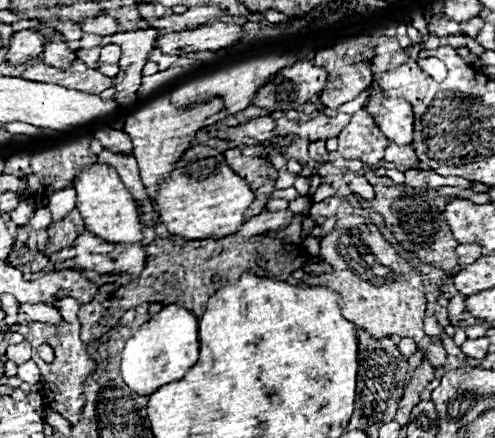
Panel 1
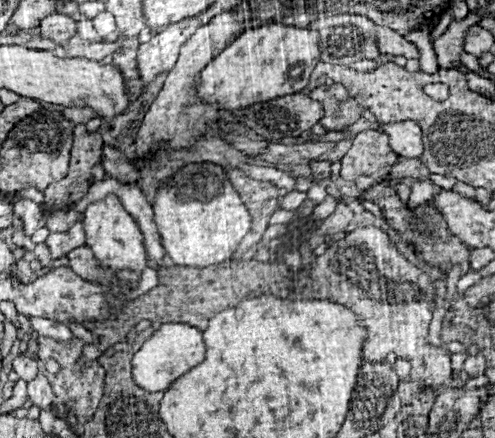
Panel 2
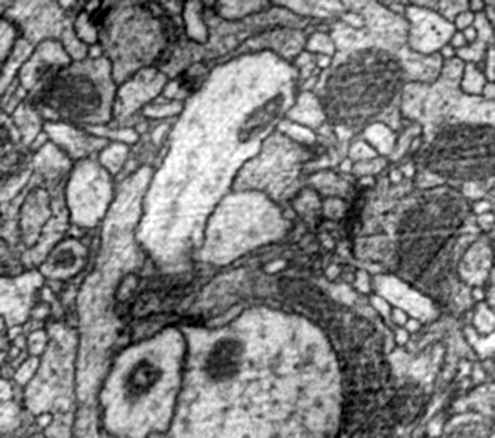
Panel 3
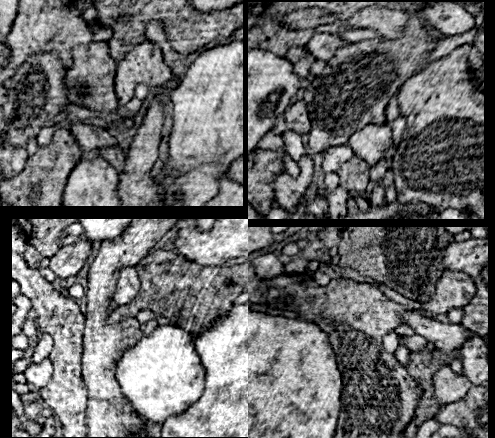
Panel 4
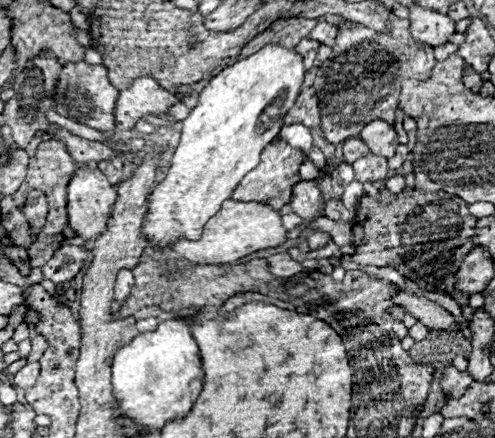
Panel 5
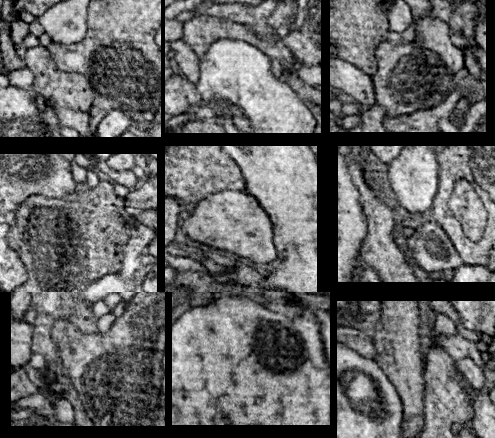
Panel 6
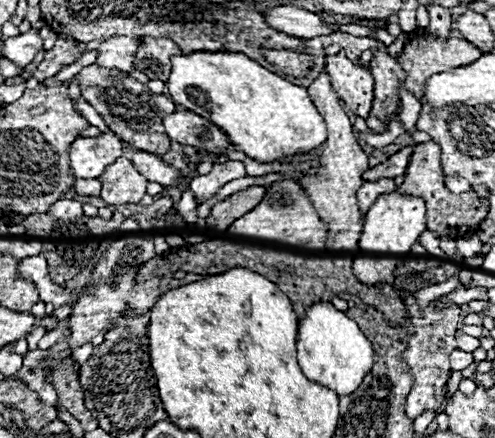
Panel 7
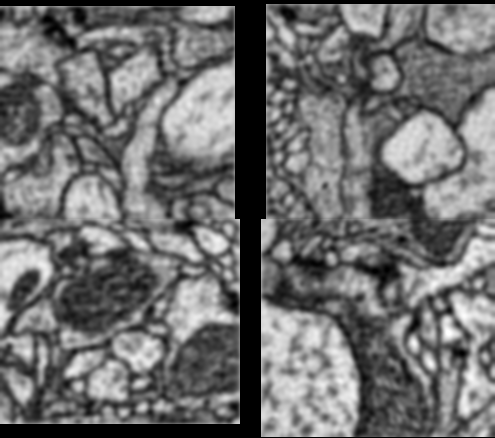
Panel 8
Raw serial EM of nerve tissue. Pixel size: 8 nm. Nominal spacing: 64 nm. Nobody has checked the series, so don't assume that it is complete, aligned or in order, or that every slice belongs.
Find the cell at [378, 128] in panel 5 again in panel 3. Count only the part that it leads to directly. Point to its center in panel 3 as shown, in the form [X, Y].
[378, 134]

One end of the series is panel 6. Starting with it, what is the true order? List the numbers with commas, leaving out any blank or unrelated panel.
6, 3, 5, 4, 8, 7, 1, 2

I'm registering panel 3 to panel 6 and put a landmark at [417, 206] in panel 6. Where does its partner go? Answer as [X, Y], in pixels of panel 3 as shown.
[85, 216]

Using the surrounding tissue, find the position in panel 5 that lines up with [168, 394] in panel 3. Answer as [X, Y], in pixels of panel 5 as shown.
[183, 392]

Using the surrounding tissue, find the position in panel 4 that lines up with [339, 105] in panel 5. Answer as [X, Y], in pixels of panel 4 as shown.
[330, 115]

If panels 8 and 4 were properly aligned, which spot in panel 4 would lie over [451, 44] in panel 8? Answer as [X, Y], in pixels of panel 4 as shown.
[201, 253]

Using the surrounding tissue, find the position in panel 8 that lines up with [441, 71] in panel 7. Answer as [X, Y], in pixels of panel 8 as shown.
[24, 62]

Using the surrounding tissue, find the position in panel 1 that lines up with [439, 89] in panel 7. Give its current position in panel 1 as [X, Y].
[66, 108]

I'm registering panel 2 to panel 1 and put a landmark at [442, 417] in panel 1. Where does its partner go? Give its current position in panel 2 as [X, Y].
[438, 431]

